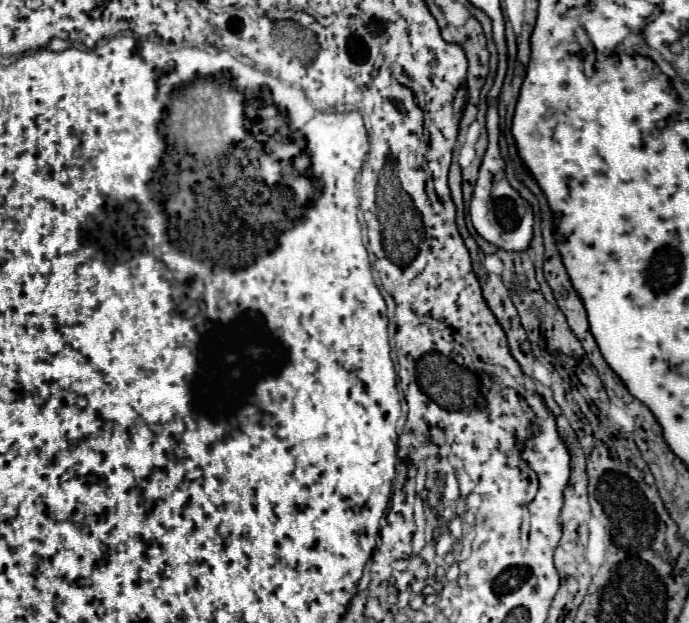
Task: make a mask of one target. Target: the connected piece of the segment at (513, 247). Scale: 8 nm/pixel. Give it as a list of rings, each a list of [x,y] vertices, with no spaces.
[[[486,121],[488,129],[488,149],[480,165],[480,175],[472,193],[470,203],[470,219],[476,233],[488,243],[504,249],[504,251],[522,251],[530,245],[532,239],[532,209],[530,205],[510,187],[504,173],[504,161],[498,149],[498,121]]]

